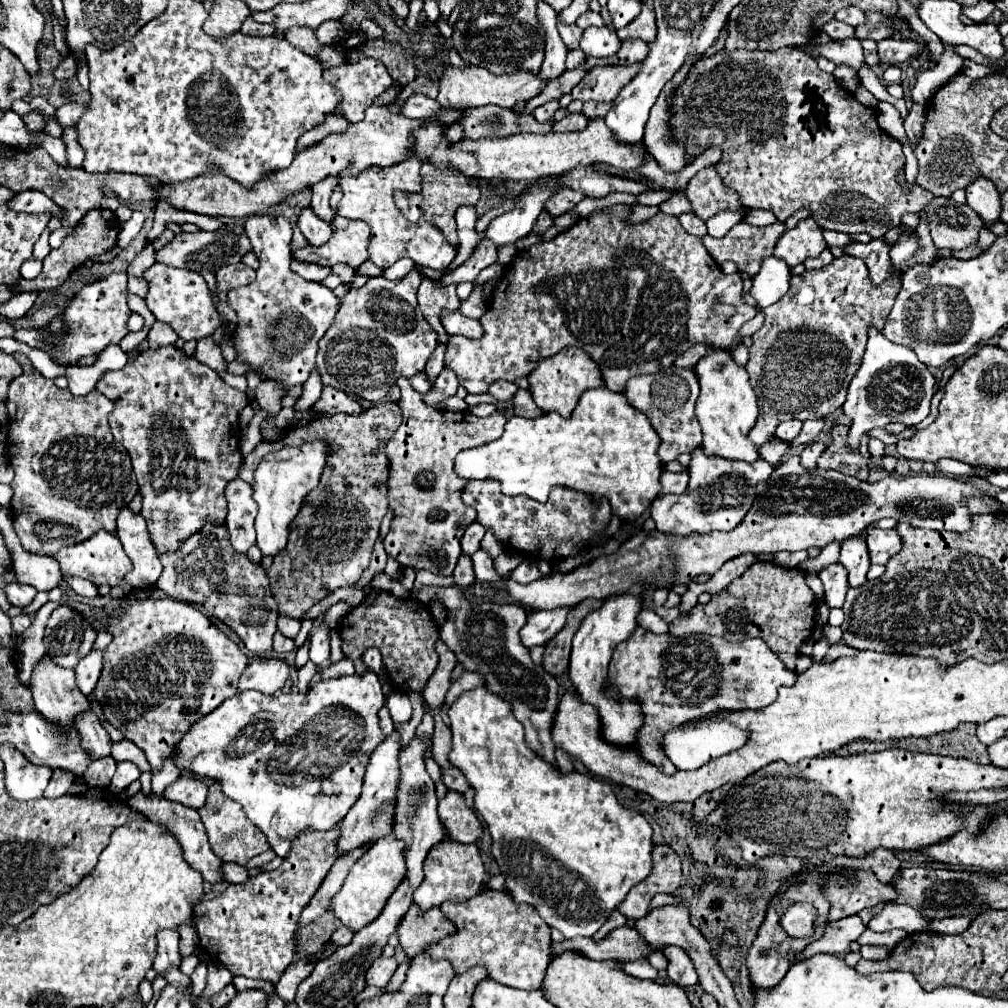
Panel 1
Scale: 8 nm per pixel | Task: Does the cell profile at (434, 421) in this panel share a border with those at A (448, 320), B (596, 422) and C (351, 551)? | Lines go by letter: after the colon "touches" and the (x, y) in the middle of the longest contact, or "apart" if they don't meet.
A: apart
B: touches (471, 448)
C: touches (387, 454)

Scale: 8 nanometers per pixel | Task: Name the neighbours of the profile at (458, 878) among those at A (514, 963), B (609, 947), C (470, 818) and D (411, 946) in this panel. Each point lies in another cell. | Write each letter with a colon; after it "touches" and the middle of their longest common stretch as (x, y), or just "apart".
A: touches (459, 900)
B: apart
C: touches (465, 843)
D: touches (427, 908)

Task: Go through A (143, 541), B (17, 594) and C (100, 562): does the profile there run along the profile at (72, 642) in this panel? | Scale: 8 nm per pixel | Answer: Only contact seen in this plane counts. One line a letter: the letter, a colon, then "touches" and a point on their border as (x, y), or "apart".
A: apart
B: apart
C: apart

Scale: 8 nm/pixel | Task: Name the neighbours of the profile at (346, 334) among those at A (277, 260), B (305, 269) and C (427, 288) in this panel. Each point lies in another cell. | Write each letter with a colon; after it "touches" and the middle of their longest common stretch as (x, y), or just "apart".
A: touches (324, 334)
B: apart
C: touches (422, 313)

